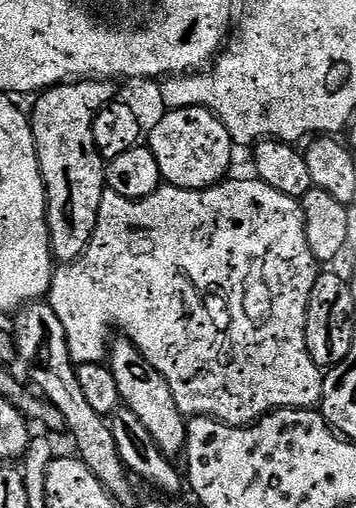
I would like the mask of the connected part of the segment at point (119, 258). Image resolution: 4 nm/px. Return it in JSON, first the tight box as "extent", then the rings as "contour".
{"extent":[46,179,324,425],"contour":[[[225,179],[218,185],[211,185],[209,189],[179,189],[164,183],[149,197],[137,201],[105,188],[102,203],[98,207],[98,223],[92,232],[88,250],[78,260],[61,264],[53,272],[46,304],[54,311],[54,315],[58,315],[66,331],[70,355],[77,365],[103,362],[110,348],[108,332],[112,328],[120,329],[116,331],[129,337],[134,347],[138,347],[144,358],[162,374],[166,383],[170,383],[178,411],[182,411],[185,418],[212,416],[215,421],[223,421],[225,425],[250,425],[278,409],[310,409],[320,404],[324,373],[314,363],[314,359],[310,359],[310,351],[306,347],[306,315],[318,276],[318,262],[306,239],[304,210],[297,198],[282,195],[282,191],[274,191],[274,187],[258,179],[232,180]]]}

